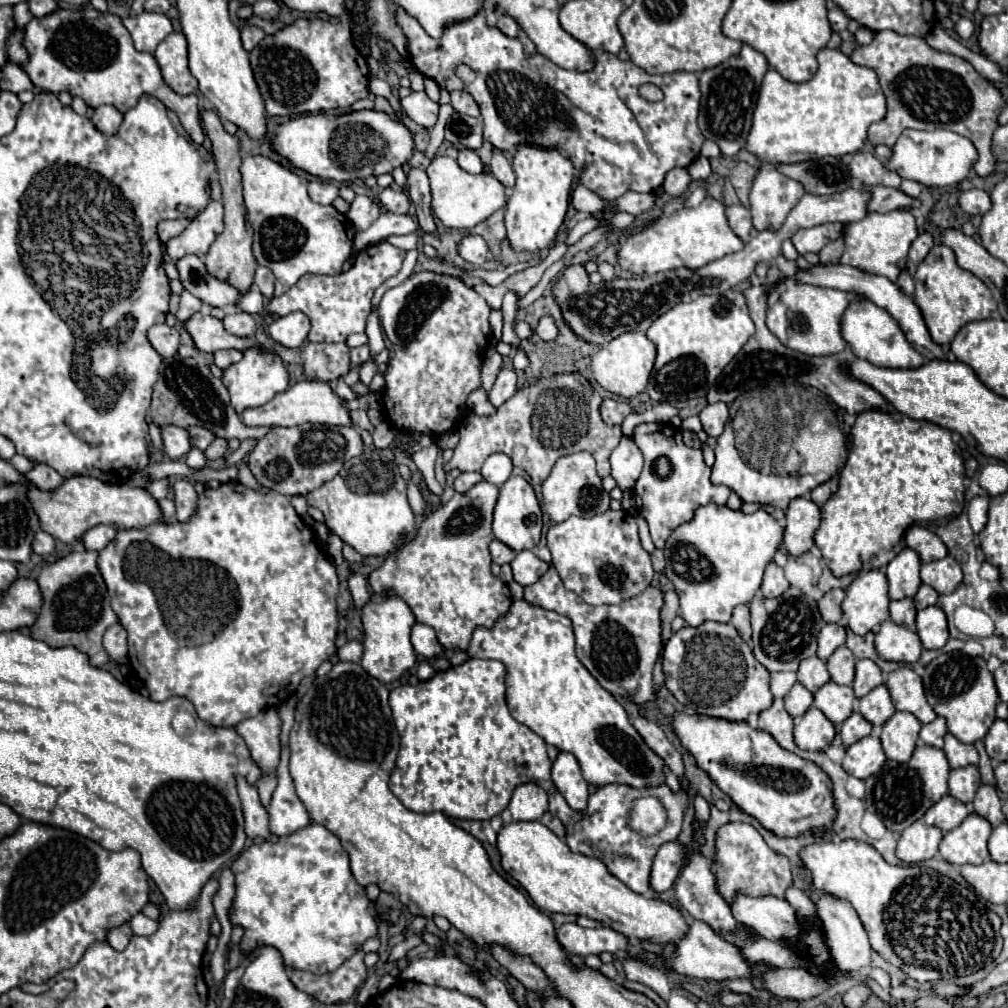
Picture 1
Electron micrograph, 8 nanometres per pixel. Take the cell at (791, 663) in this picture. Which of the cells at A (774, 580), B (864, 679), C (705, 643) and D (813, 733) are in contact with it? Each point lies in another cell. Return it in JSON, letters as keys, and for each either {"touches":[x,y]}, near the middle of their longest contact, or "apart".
{"A":{"touches":[773,598]},"B":"apart","C":{"touches":[758,660]},"D":"apart"}

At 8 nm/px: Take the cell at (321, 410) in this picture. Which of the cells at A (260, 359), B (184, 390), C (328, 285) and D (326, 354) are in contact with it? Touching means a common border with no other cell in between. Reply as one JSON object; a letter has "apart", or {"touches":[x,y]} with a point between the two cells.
{"A":{"touches":[266,402]},"B":{"touches":[252,426]},"C":"apart","D":{"touches":[318,380]}}

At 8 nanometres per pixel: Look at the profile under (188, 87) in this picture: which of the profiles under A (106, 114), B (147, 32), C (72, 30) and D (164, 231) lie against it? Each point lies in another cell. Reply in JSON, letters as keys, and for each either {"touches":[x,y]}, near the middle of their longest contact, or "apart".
{"A":"apart","B":{"touches":[161,41]},"C":{"touches":[167,84]},"D":"apart"}

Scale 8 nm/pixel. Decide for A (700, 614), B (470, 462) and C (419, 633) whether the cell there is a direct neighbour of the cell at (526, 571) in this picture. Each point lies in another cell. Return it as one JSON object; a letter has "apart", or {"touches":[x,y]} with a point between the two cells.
{"A":"apart","B":"apart","C":"apart"}

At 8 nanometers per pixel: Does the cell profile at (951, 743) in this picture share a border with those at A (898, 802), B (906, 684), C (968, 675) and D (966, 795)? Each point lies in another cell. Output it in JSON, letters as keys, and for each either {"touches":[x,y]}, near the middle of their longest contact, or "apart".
{"A":{"touches":[946,758]},"B":"apart","C":{"touches":[957,738]},"D":{"touches":[964,766]}}

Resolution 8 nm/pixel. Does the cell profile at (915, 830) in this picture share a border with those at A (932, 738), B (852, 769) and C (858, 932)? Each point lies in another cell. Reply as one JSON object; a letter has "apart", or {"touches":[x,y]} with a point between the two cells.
{"A":"apart","B":"apart","C":"apart"}

